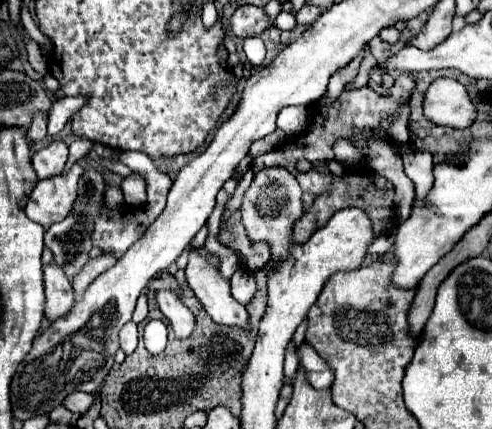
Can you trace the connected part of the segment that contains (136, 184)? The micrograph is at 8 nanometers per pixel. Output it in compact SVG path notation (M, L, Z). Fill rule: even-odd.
M137 172L123 180L121 190L125 196L125 204L129 204L129 206L143 206L145 204L145 180Z

